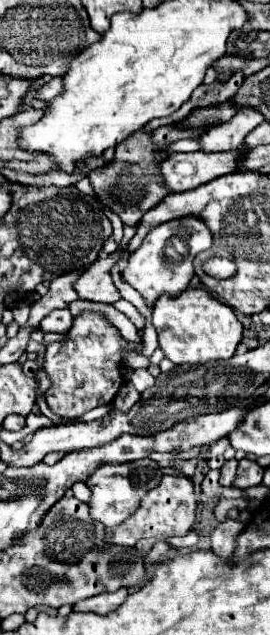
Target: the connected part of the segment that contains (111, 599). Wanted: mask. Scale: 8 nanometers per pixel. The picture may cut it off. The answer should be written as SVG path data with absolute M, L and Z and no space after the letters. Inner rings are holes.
M119 588L113 594L99 594L99 596L91 596L91 598L83 600L83 602L77 602L73 610L95 612L95 614L109 614L109 612L117 610L125 602L127 596L129 596L129 590L127 588Z

